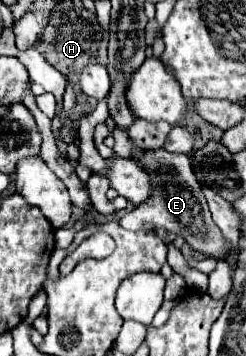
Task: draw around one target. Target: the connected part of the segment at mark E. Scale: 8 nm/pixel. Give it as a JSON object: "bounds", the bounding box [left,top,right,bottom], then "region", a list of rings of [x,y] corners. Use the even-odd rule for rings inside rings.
{"bounds":[120,147,228,259],"region":[[[132,147],[132,157],[136,163],[142,163],[140,167],[148,173],[152,193],[130,215],[124,215],[120,219],[120,225],[124,229],[132,229],[132,231],[136,231],[140,227],[140,223],[150,225],[152,229],[166,227],[170,233],[186,237],[186,243],[190,243],[190,247],[196,253],[208,255],[214,259],[224,259],[224,255],[228,251],[228,243],[222,239],[220,229],[216,227],[216,223],[210,217],[210,209],[208,209],[206,197],[202,193],[202,187],[192,173],[190,157],[168,153],[166,149],[140,153],[138,147]]]}

